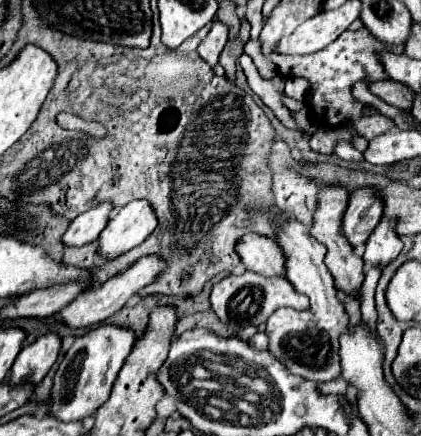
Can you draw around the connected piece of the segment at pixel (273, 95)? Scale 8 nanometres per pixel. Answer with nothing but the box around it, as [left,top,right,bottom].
[238,53,303,133]

